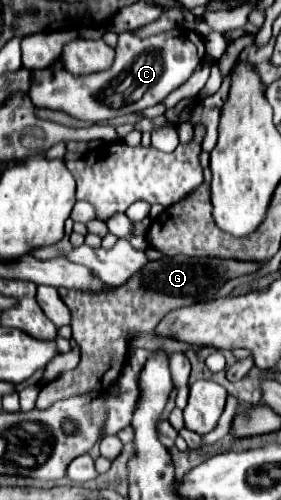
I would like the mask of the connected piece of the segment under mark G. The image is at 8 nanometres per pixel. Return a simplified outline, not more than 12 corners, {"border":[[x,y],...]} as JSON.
{"border":[[166,256],[116,292],[60,288],[80,364],[36,408],[120,376],[128,334],[150,334],[260,262]]}

